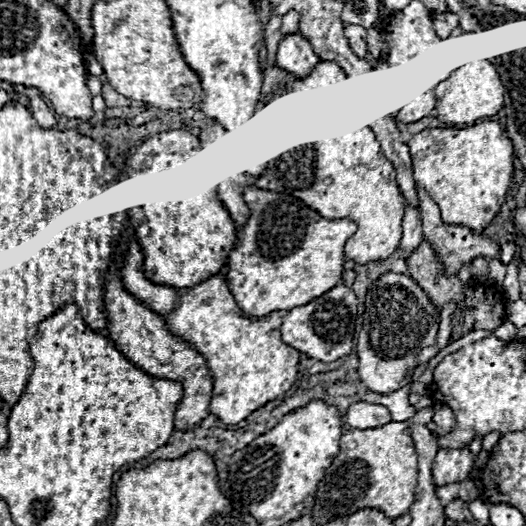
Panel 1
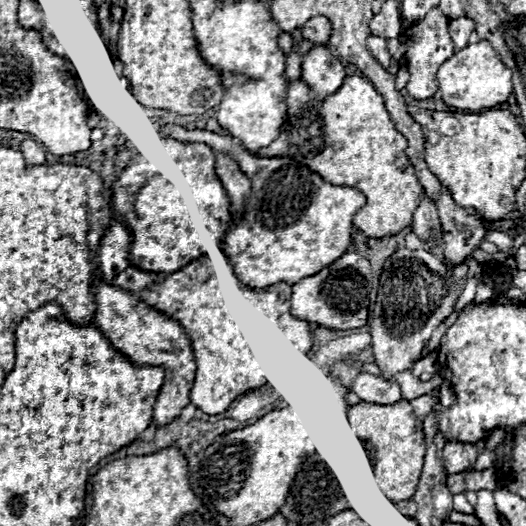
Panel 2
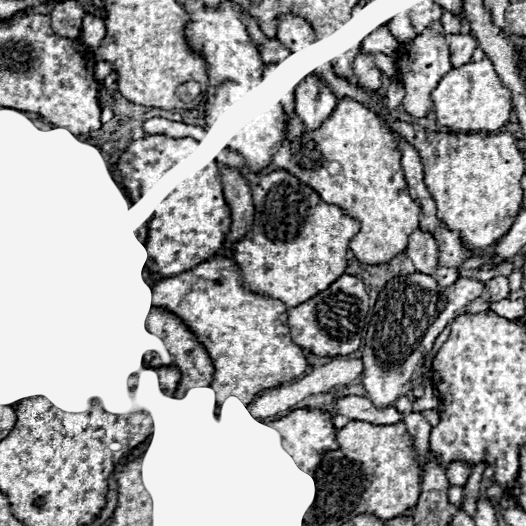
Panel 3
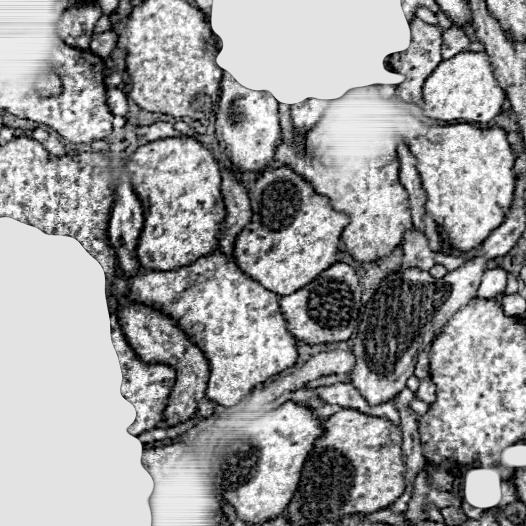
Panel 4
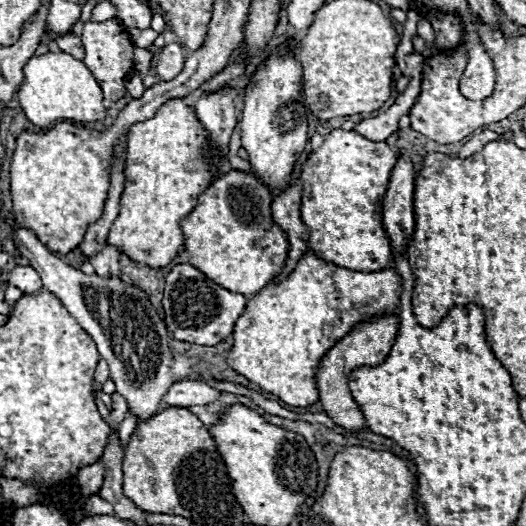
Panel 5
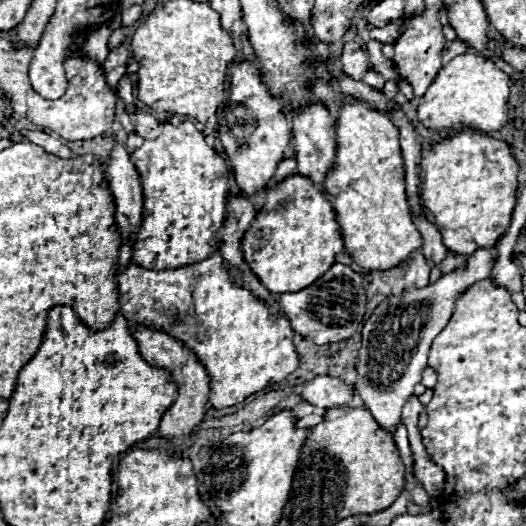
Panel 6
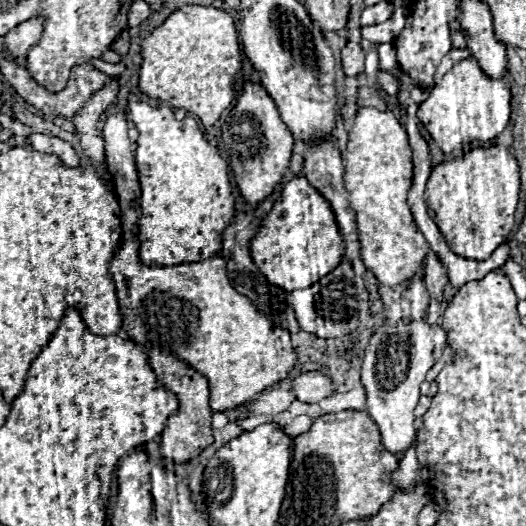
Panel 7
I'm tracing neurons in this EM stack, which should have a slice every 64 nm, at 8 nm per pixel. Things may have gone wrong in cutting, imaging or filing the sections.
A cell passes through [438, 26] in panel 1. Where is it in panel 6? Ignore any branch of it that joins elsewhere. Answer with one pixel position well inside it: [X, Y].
[453, 49]

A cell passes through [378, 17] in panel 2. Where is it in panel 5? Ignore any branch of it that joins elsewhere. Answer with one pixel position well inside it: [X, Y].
[141, 38]

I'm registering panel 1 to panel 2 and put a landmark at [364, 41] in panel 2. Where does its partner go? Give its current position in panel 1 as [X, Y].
[338, 30]

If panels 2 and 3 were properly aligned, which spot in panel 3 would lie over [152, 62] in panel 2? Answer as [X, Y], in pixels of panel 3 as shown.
[133, 59]

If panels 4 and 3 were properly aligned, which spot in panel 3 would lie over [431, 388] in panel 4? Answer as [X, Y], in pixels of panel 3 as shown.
[438, 395]

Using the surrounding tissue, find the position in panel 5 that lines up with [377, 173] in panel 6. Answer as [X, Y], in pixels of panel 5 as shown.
[148, 173]

